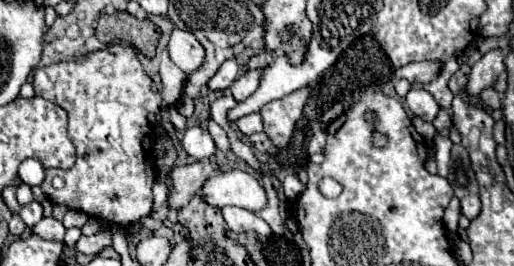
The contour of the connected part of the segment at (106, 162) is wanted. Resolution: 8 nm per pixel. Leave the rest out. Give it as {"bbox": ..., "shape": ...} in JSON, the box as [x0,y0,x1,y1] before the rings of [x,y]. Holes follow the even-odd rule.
{"bbox":[34,43,162,229],"shape":[[[112,43],[82,61],[36,69],[34,91],[68,111],[68,137],[78,153],[72,169],[48,169],[40,189],[50,201],[122,229],[146,217],[152,209],[152,185],[156,181],[148,111],[160,111],[162,97],[152,91],[152,79],[144,73],[134,47]],[[56,177],[62,179],[62,185],[52,185]]]}

